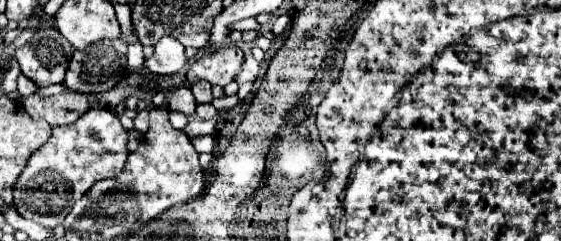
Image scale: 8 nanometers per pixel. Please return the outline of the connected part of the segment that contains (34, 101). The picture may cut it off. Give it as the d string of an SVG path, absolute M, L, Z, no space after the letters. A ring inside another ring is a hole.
M65 91L61 95L49 95L41 97L37 93L25 97L21 101L25 111L33 119L45 119L49 125L69 125L89 109L87 95L75 93L75 91Z

